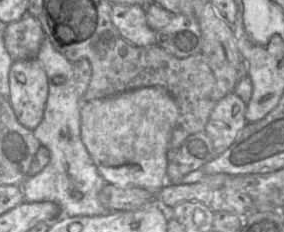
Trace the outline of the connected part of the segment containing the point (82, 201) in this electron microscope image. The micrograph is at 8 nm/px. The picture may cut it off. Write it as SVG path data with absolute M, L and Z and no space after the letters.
M45 36L36 59L42 64L48 78L48 97L44 115L33 134L50 152L48 164L37 174L29 176L21 185L24 201L49 201L57 204L63 215L74 216L102 216L111 212L100 201L99 194L106 181L100 175L86 146L81 140L81 105L82 98L77 94L73 63L62 53L57 51Z

